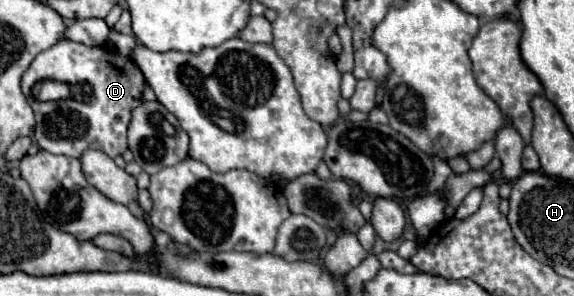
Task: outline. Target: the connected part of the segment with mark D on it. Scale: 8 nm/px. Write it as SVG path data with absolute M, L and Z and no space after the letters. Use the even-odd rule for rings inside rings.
M60 39L50 49L38 53L28 71L22 75L22 93L36 115L34 137L40 149L68 157L80 157L86 149L104 151L108 157L122 155L128 149L126 131L132 111L144 103L144 87L146 79L130 57L68 39ZM42 79L82 87L86 85L88 91L76 91L74 97L42 103L32 97L32 85Z

